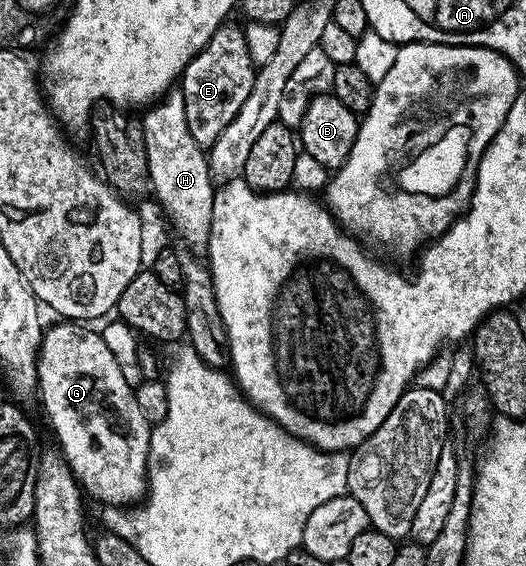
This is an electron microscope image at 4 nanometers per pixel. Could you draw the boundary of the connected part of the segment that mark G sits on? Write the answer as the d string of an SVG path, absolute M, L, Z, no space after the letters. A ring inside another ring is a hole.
M58 321L51 331L49 328L43 334L42 344L38 347L37 394L42 395L42 407L54 426L57 446L81 490L89 498L91 495L99 499L102 505L125 508L137 504L148 490L146 458L152 424L137 404L135 388L124 381L124 373L120 373L120 365L116 365L116 357L112 357L108 345L104 345L101 334L86 327L89 326L74 321Z

